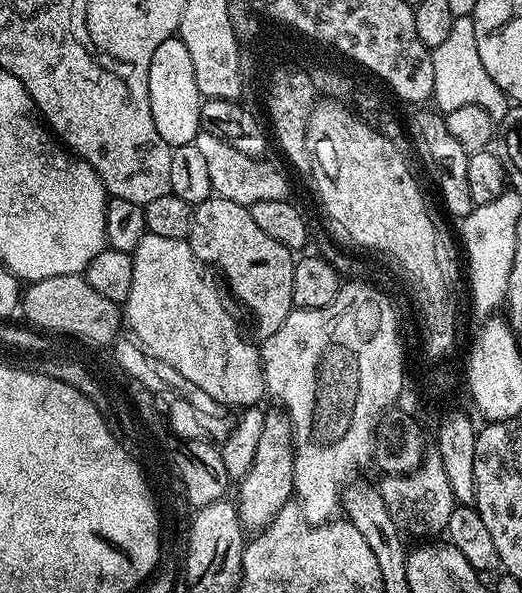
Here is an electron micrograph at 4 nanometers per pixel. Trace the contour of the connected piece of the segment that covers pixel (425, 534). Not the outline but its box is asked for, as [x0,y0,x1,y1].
[381,452,455,540]

